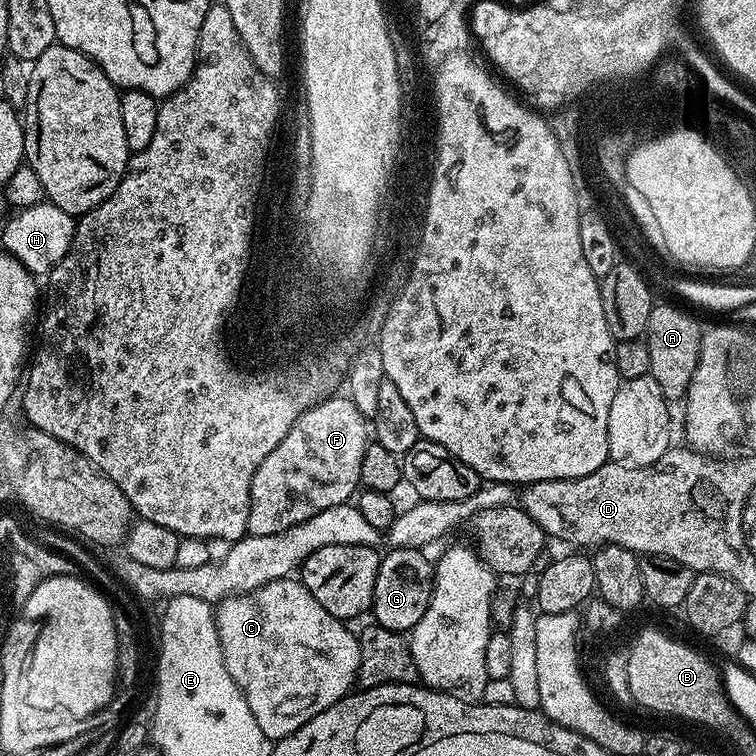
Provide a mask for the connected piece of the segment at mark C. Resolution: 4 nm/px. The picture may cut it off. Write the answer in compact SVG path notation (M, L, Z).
M299 579L275 580L258 590L249 592L247 596L228 596L215 605L214 611L220 645L222 646L226 668L230 670L230 678L234 678L234 682L242 690L242 694L250 706L250 714L254 714L254 718L258 718L258 726L262 726L262 734L266 734L268 740L275 742L294 734L303 724L310 722L310 718L322 714L322 710L334 706L343 696L349 695L353 691L360 674L360 641L357 633L351 632L348 629L351 627L345 621L338 619L334 614L330 614L326 610L326 606L322 606L322 602L318 602L318 598L314 598L314 594L310 594L310 590L306 590L306 586L301 584Z

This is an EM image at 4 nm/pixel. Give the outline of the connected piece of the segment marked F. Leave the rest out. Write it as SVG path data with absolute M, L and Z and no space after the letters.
M347 395L331 396L305 410L294 426L290 426L286 438L282 438L282 442L262 458L262 466L254 470L246 497L246 507L250 510L248 535L278 534L282 530L290 530L290 526L298 526L298 522L314 518L314 514L322 514L322 510L330 510L330 506L349 503L357 495L361 487L362 454L366 454L370 443L370 424Z

